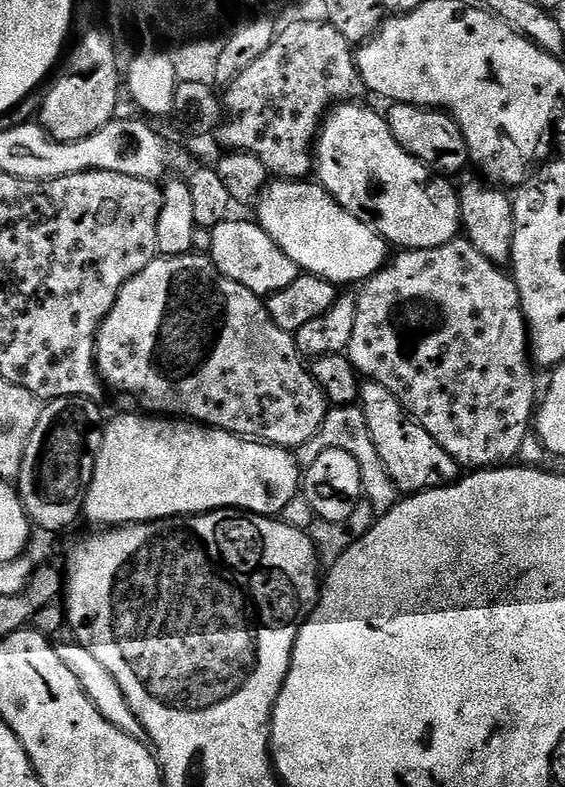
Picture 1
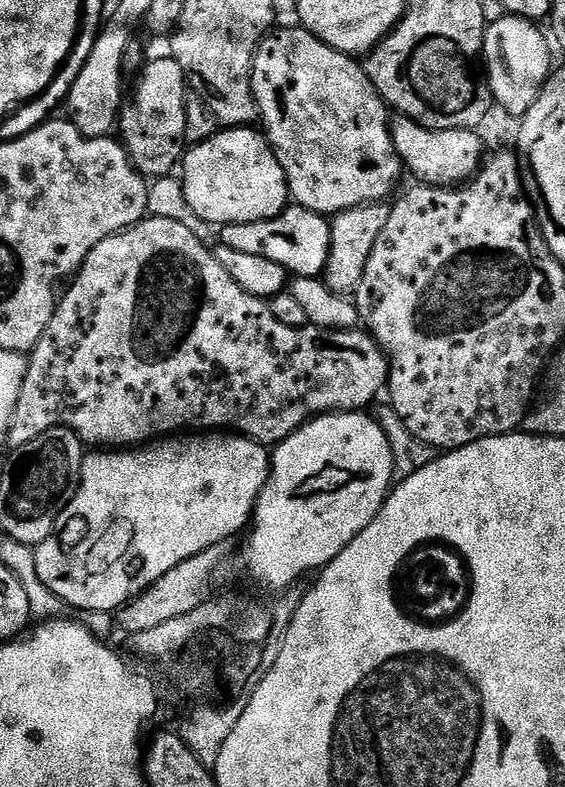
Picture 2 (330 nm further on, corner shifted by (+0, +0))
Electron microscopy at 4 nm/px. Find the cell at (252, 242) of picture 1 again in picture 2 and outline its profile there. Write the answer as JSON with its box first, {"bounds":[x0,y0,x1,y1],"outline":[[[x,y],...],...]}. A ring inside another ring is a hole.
{"bounds":[218,206,331,277],"outline":[[[289,206],[282,214],[269,220],[223,225],[219,229],[218,240],[223,247],[230,250],[270,258],[270,262],[278,262],[278,266],[285,268],[293,277],[320,276],[330,254],[331,229],[331,223],[317,212],[299,206]]]}

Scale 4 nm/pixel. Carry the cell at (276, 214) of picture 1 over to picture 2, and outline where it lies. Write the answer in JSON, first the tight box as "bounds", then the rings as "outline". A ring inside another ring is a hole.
{"bounds":[182,127,289,224],"outline":[[[225,127],[206,142],[191,145],[182,157],[182,172],[183,168],[186,202],[207,224],[262,222],[289,207],[288,183],[282,166],[268,144],[268,137],[255,127]]]}

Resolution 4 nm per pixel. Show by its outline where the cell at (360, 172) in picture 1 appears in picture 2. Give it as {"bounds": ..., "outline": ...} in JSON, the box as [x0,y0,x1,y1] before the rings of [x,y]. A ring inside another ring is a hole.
{"bounds":[252,26,402,218],"outline":[[[293,26],[264,37],[252,63],[252,92],[256,96],[258,120],[268,137],[288,183],[289,197],[299,207],[331,218],[363,204],[379,204],[400,180],[402,165],[394,150],[390,109],[364,73],[359,59],[342,54],[305,28]]]}

